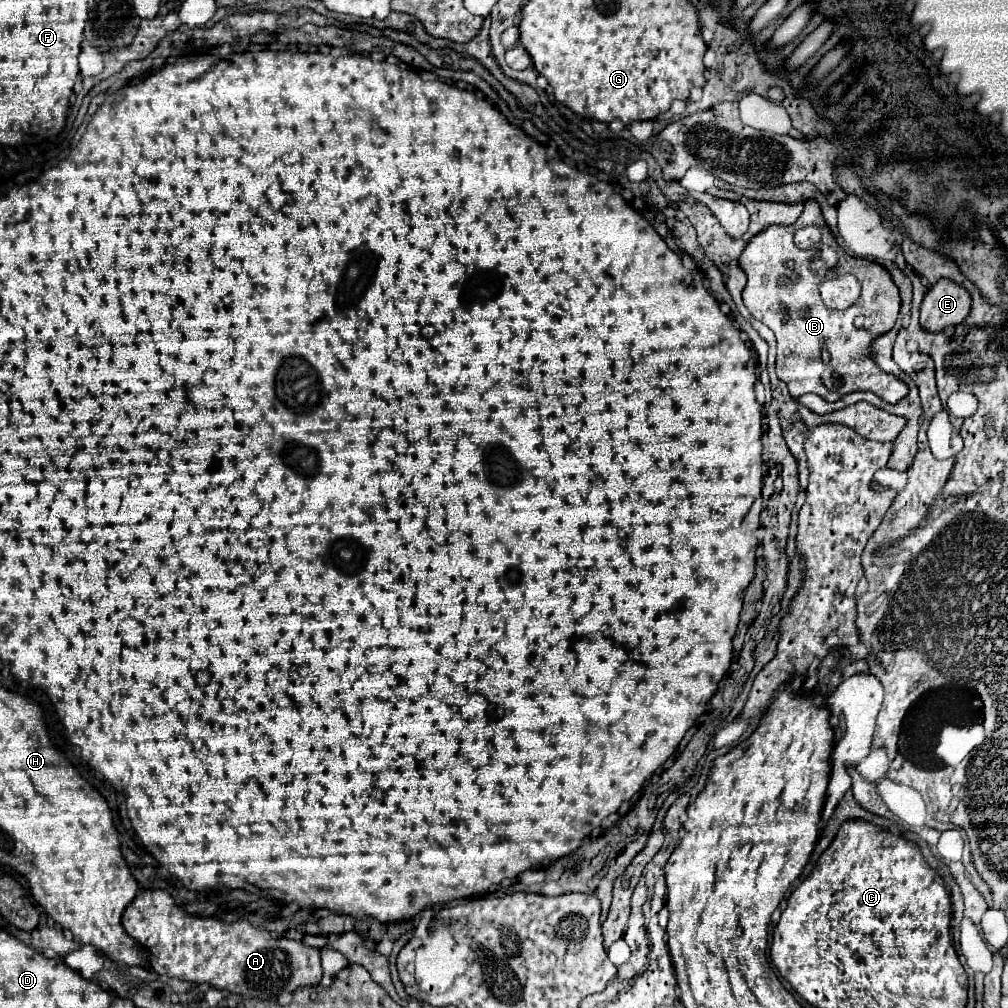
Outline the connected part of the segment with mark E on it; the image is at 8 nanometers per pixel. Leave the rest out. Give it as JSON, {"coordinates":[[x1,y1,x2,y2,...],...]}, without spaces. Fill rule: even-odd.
{"coordinates":[[940,279,926,295,920,307,920,325,930,333,942,333,946,327,960,325,970,313,968,291,948,279]]}

